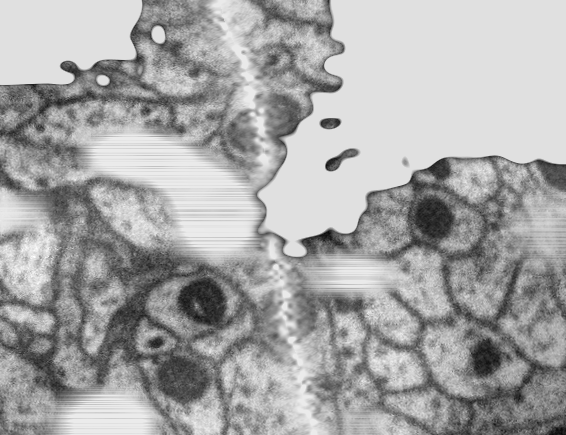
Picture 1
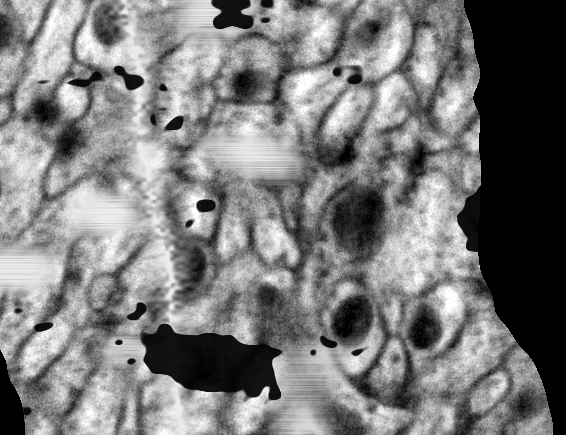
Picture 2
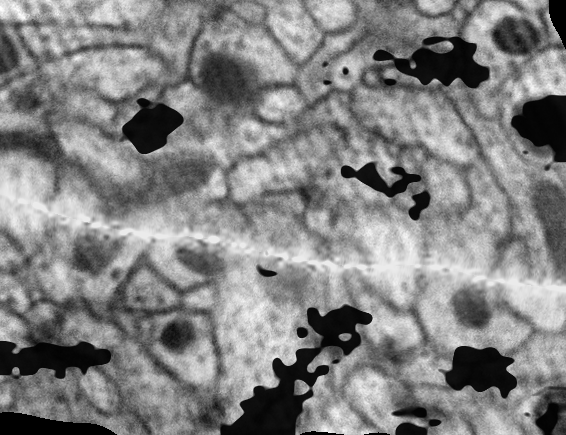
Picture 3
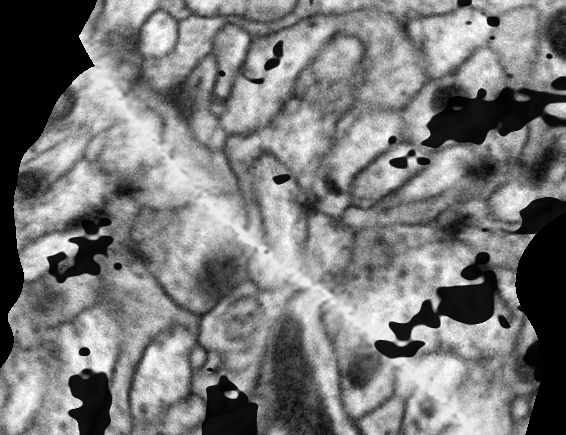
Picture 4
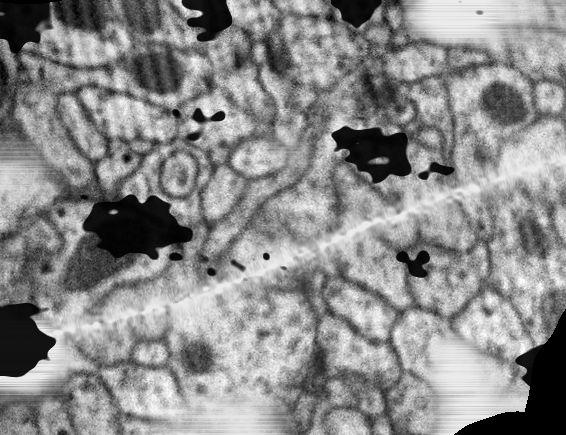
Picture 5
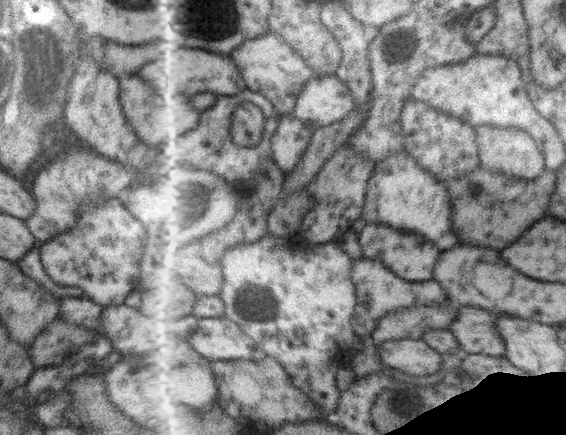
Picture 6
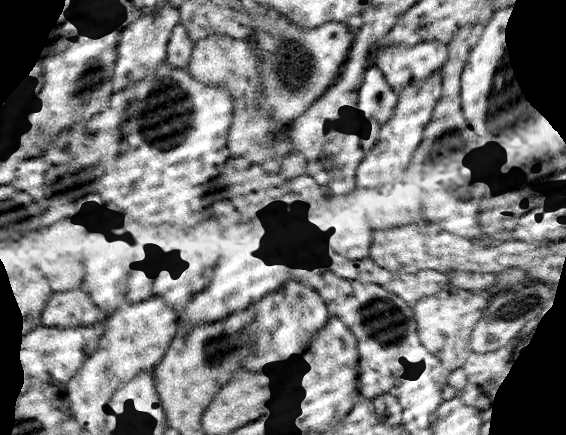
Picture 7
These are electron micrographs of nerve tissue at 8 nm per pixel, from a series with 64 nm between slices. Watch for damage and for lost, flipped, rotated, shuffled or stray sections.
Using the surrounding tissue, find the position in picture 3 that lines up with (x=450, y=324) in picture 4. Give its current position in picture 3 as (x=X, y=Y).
(x=239, y=360)

